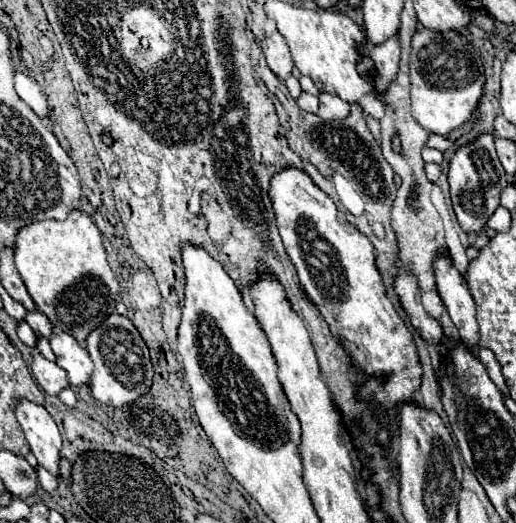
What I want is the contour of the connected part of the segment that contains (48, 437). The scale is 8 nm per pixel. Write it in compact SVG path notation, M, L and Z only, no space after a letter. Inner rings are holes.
M21 399L17 405L17 421L39 465L43 465L51 475L59 477L61 435L53 417L47 413L47 409Z

